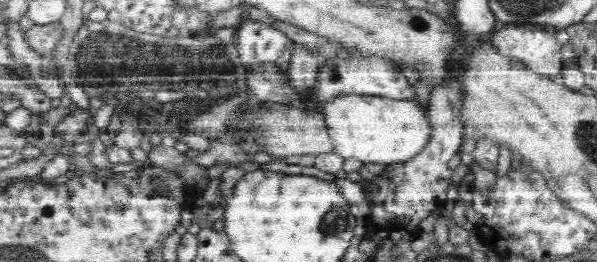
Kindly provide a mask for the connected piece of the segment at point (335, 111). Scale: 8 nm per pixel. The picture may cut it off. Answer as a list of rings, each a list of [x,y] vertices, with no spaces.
[[[357,92],[337,93],[322,103],[323,124],[333,143],[333,153],[361,162],[393,164],[419,154],[429,140],[427,115],[416,101],[400,101]]]

